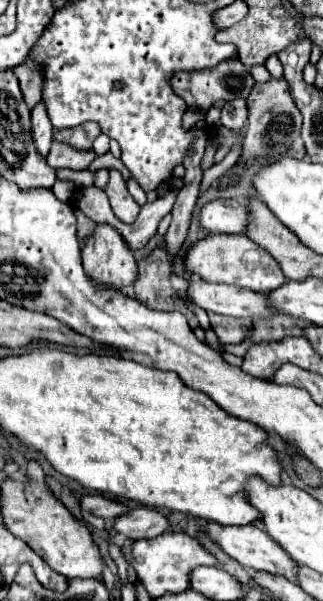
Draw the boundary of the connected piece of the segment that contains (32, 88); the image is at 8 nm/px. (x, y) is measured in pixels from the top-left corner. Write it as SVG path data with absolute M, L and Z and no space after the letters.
M24 62L24 64L16 66L16 76L20 80L28 106L34 108L34 104L42 98L42 88L44 88L44 78L42 78L40 70L36 70L36 66L28 66L28 62Z

